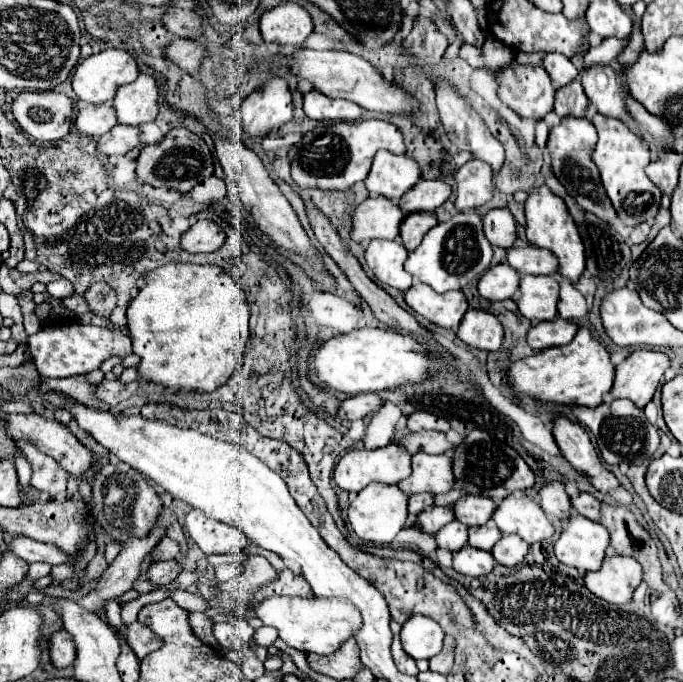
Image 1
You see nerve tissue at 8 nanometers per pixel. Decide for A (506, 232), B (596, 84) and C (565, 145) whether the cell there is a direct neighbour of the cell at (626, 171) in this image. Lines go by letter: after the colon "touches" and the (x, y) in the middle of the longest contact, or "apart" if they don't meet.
A: apart
B: touches (612, 116)
C: touches (599, 172)

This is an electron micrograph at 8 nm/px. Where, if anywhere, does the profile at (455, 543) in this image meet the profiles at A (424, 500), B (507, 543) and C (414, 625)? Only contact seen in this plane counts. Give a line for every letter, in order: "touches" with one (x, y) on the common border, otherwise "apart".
A: apart
B: apart
C: apart

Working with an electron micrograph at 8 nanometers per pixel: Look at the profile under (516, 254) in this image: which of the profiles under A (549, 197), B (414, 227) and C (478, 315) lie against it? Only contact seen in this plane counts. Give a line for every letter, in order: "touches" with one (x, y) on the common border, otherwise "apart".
A: touches (551, 251)
B: apart
C: apart

